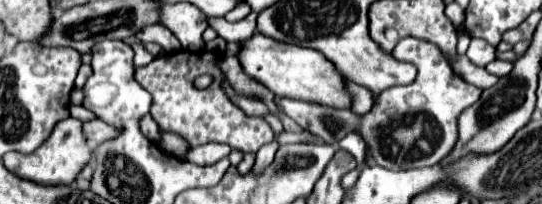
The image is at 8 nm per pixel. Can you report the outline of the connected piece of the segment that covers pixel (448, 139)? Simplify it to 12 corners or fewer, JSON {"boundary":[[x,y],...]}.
{"boundary":[[407,37],[417,67],[369,113],[275,97],[325,143],[359,133],[385,169],[437,165],[481,89],[437,45]]}

